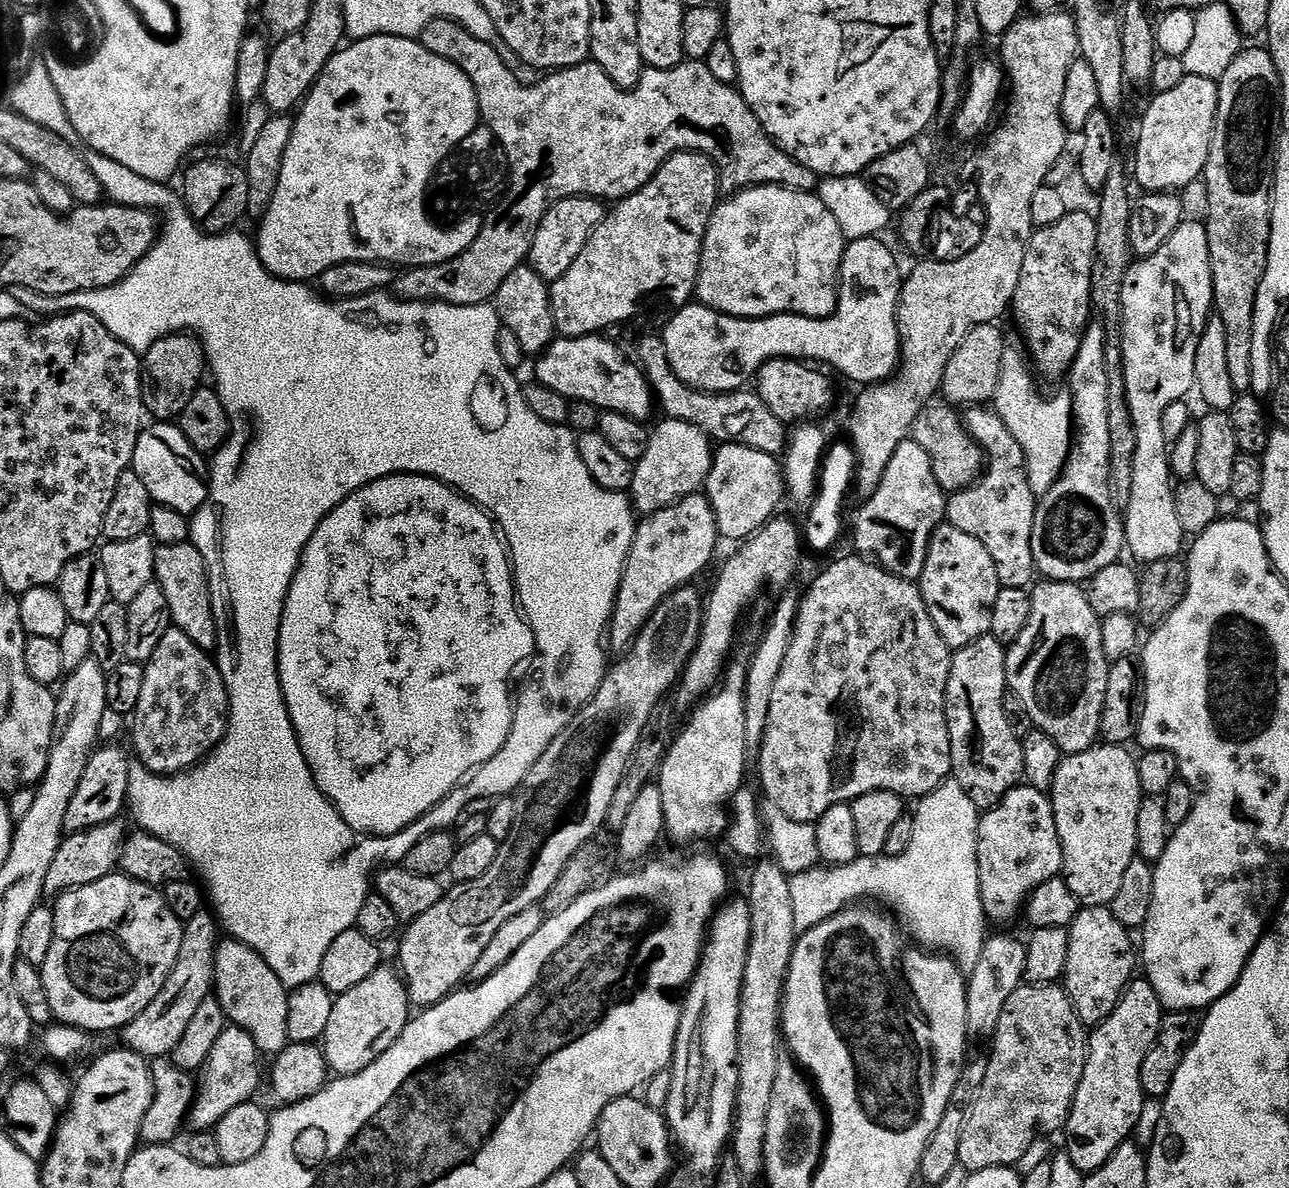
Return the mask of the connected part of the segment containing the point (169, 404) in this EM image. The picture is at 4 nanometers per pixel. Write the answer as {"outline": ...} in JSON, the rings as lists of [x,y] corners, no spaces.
{"outline":[[[192,334],[167,336],[154,342],[143,353],[140,361],[140,402],[145,413],[148,412],[160,422],[172,422],[190,402],[190,398],[201,391],[200,379],[206,376],[206,357],[204,346]]]}

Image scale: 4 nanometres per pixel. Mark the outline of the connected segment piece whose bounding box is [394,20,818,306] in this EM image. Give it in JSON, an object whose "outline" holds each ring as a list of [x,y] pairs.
{"outline":[[[453,20],[430,22],[420,31],[418,39],[423,48],[430,50],[430,54],[446,58],[458,66],[466,78],[470,78],[476,91],[480,116],[504,149],[510,175],[504,195],[483,217],[478,238],[474,238],[465,252],[447,264],[405,271],[401,275],[404,277],[395,281],[395,295],[402,301],[458,306],[489,303],[502,282],[506,282],[506,278],[510,278],[510,274],[514,274],[514,270],[528,260],[536,227],[553,204],[571,196],[590,196],[619,202],[646,186],[652,180],[652,175],[676,152],[703,152],[711,156],[721,169],[730,167],[732,160],[744,160],[744,176],[752,186],[779,184],[782,188],[797,188],[800,192],[812,192],[817,187],[816,173],[791,160],[768,139],[760,119],[749,110],[739,91],[733,85],[731,88],[716,80],[715,74],[707,68],[707,63],[685,62],[670,70],[648,68],[641,71],[635,88],[628,91],[617,88],[595,62],[553,71],[545,75],[539,84],[525,86],[514,78],[514,74],[510,74],[500,55],[489,44],[478,42],[478,38],[471,36]]]}

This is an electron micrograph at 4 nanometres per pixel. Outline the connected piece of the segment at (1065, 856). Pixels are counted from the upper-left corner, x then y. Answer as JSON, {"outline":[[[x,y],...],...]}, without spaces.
{"outline":[[[1100,742],[1085,752],[1065,755],[1050,789],[1062,846],[1062,875],[1081,905],[1089,908],[1111,905],[1122,886],[1126,866],[1138,856],[1136,839],[1142,793],[1138,760],[1128,750],[1118,744]]]}

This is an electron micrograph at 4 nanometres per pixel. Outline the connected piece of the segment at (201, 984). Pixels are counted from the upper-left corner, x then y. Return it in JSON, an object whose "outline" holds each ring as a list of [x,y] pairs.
{"outline":[[[201,910],[186,921],[182,950],[178,950],[178,962],[174,962],[174,970],[170,970],[162,990],[158,990],[158,998],[154,998],[154,1002],[150,1002],[142,1014],[124,1025],[123,1047],[145,1058],[168,1058],[176,1051],[178,1042],[182,1042],[182,1034],[186,1034],[194,1014],[198,1014],[198,1006],[202,1006],[202,1002],[208,1000],[214,992],[218,943],[216,928],[218,932],[218,921],[208,910]]]}

